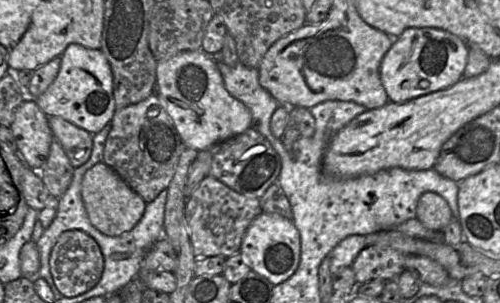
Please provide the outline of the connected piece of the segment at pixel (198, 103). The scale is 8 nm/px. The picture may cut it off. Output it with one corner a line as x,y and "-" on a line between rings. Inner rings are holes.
201,49
157,61
156,93
182,143
197,152
241,135
252,127
250,110
229,94
216,60

